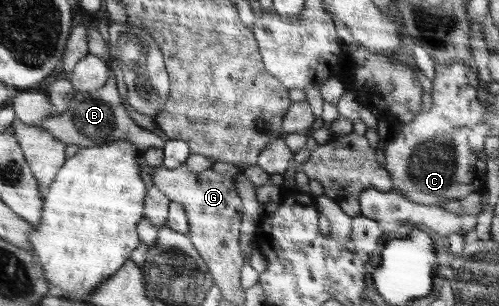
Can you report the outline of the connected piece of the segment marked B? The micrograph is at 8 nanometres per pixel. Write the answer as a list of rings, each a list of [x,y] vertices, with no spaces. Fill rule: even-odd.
[[[112,75],[107,83],[94,92],[79,93],[69,103],[69,106],[62,109],[57,116],[49,117],[37,125],[39,130],[57,138],[66,145],[77,144],[79,147],[101,146],[117,139],[130,140],[142,153],[152,146],[163,148],[166,143],[157,134],[139,127],[129,118],[125,107],[122,104],[117,84]]]

